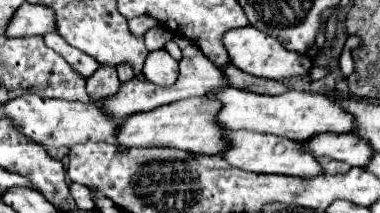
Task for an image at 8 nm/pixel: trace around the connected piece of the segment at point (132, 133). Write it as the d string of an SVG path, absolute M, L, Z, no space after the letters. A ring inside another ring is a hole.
M190 97L152 111L134 113L120 121L116 129L116 143L120 147L176 147L190 153L218 155L226 149L226 139L222 137L220 125L214 121L216 113L218 101L208 97Z

